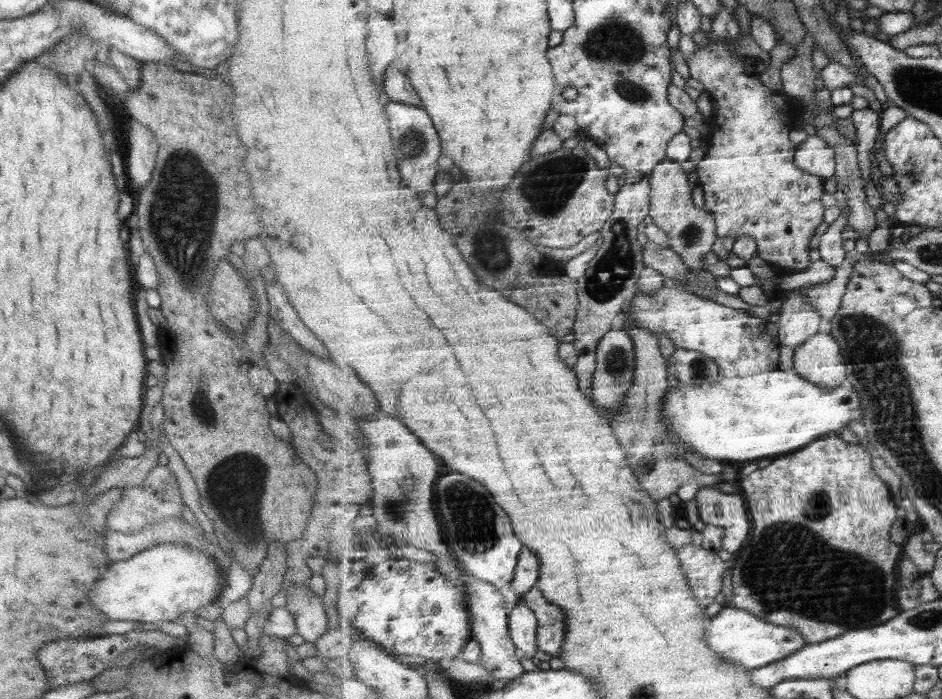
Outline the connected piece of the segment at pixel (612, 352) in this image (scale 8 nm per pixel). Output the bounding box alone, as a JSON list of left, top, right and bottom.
[593,325,637,416]

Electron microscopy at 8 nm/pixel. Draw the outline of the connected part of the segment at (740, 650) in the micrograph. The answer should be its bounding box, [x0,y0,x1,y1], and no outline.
[705,605,807,671]

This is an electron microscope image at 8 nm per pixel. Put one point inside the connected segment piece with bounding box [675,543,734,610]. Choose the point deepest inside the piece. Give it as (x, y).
(705, 570)

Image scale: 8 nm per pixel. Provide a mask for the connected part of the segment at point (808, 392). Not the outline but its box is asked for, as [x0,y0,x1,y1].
[663,369,865,468]

